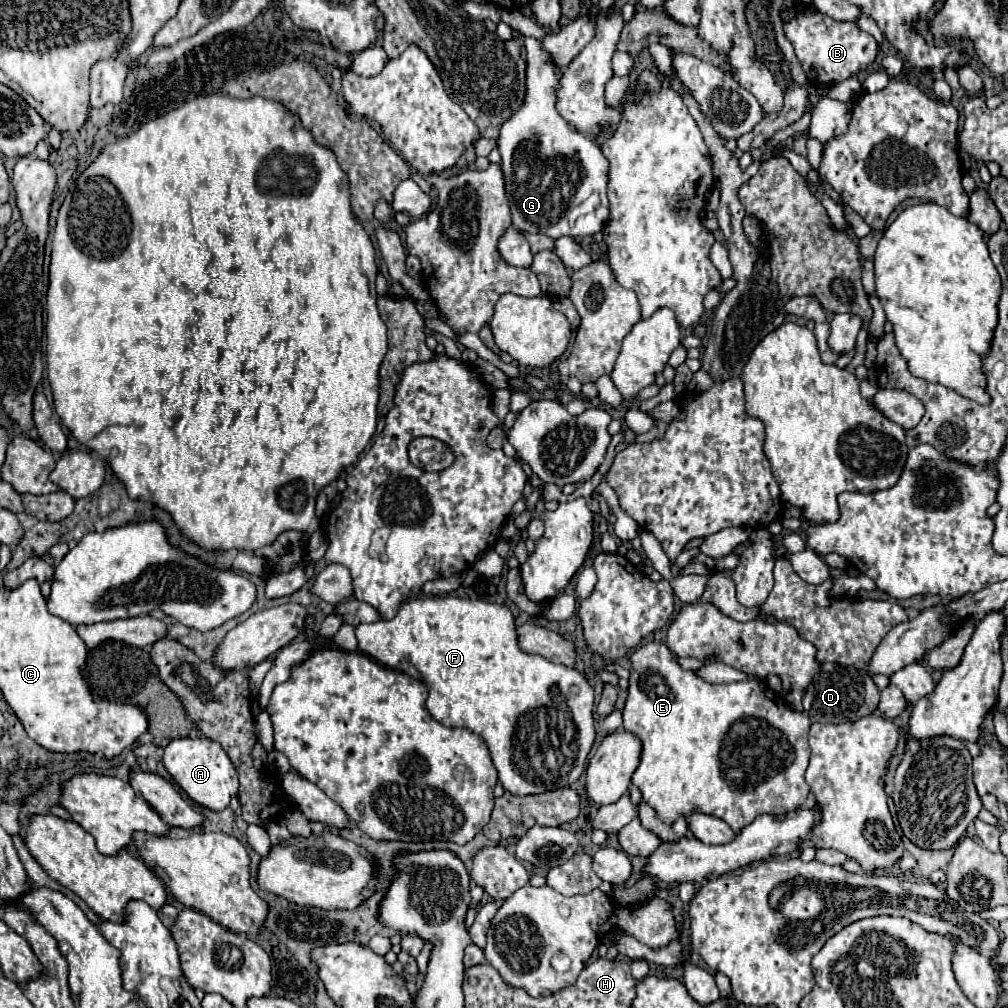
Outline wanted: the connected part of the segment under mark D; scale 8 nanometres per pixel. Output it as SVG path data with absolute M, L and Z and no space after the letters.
M821 664L821 670L805 690L803 706L805 712L821 724L837 724L837 722L855 722L857 718L869 716L877 710L879 690L867 670L857 670L853 666L837 666L837 664Z

